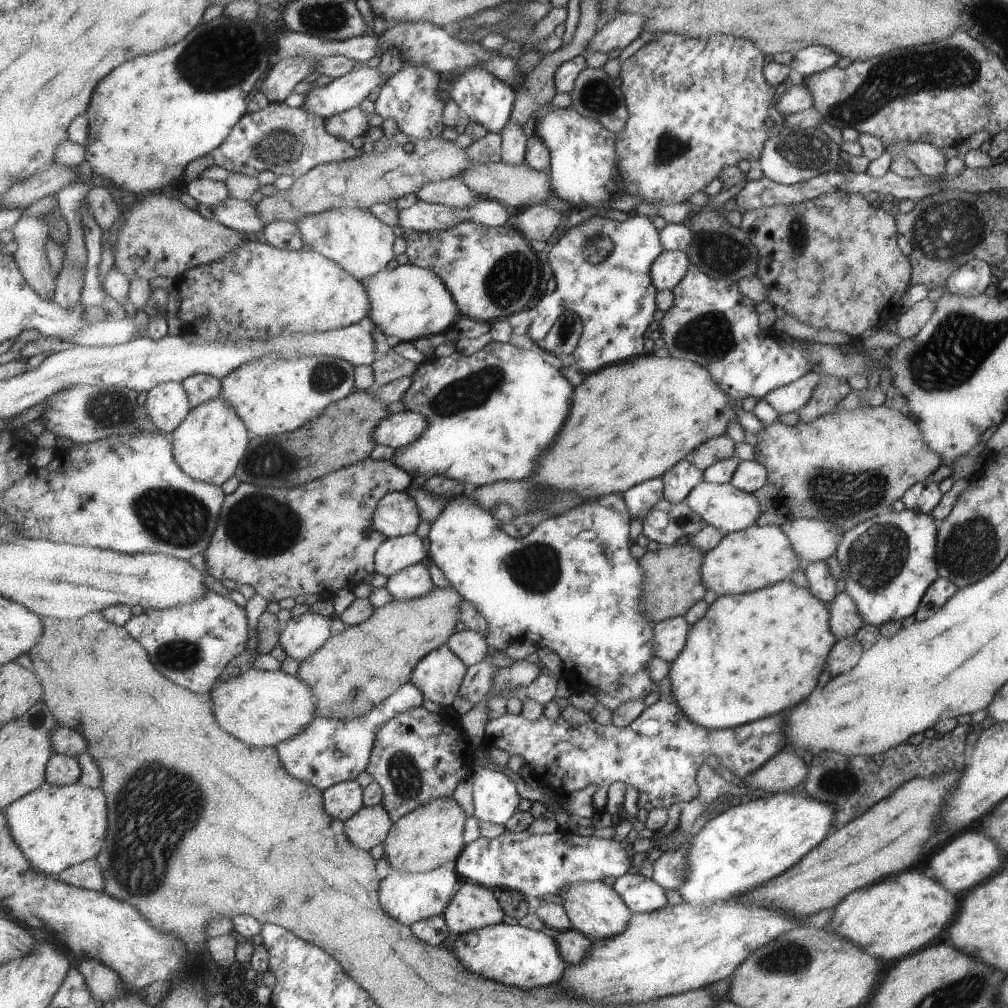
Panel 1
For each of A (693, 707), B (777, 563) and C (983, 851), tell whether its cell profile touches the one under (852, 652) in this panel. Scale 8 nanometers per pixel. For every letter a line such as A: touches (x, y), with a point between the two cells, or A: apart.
A: touches (831, 647)
B: apart
C: apart

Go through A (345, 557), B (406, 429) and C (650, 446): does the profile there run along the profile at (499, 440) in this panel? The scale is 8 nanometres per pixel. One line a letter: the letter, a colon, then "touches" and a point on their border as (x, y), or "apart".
A: touches (403, 469)
B: touches (424, 430)
C: touches (557, 437)

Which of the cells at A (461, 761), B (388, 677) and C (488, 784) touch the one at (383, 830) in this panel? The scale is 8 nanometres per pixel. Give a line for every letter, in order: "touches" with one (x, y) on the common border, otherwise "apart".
A: touches (388, 812)
B: apart
C: apart

